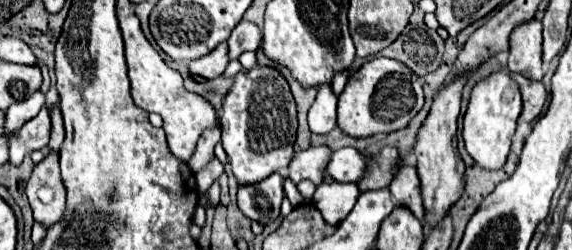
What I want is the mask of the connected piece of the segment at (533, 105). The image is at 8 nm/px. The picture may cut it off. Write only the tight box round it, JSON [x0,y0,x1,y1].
[511,75,547,123]

